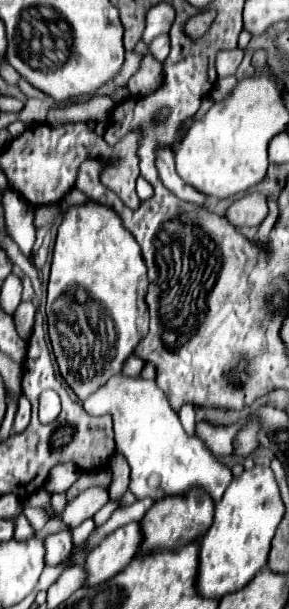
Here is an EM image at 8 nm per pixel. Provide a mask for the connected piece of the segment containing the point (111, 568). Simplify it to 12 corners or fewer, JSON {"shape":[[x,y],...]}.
{"shape":[[139,523],[107,535],[85,559],[87,583],[115,577],[137,555]]}

